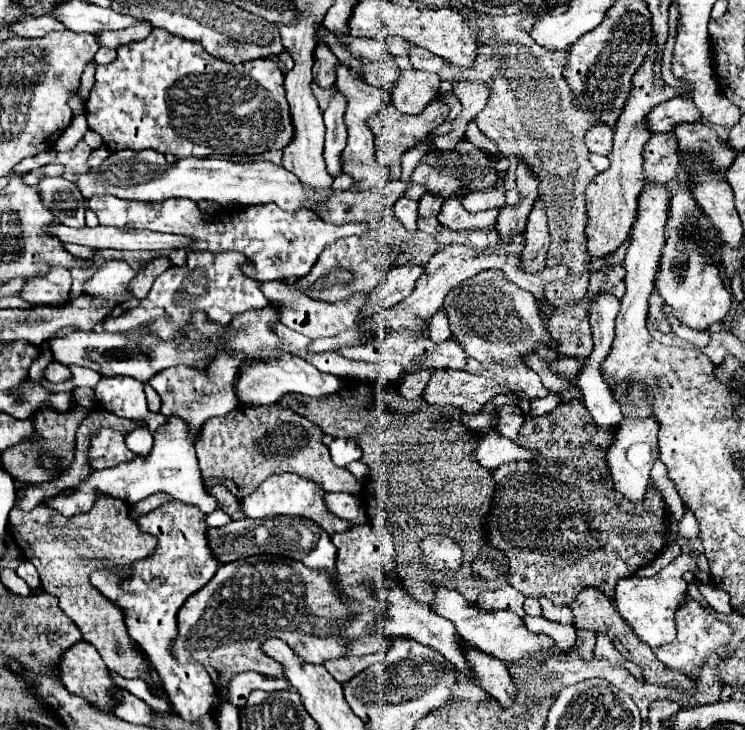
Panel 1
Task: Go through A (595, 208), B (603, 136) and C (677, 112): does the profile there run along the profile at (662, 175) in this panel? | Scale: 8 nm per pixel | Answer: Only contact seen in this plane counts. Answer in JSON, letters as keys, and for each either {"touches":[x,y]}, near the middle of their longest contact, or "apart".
{"A":{"touches":[642,159]},"B":"apart","C":{"touches":[662,133]}}

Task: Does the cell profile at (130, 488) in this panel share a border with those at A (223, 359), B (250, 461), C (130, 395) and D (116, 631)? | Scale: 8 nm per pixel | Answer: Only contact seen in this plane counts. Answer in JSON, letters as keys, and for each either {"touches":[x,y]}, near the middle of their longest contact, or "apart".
{"A":{"touches":[185,421]},"B":{"touches":[198,462]},"C":{"touches":[159,426]},"D":{"touches":[90,506]}}

